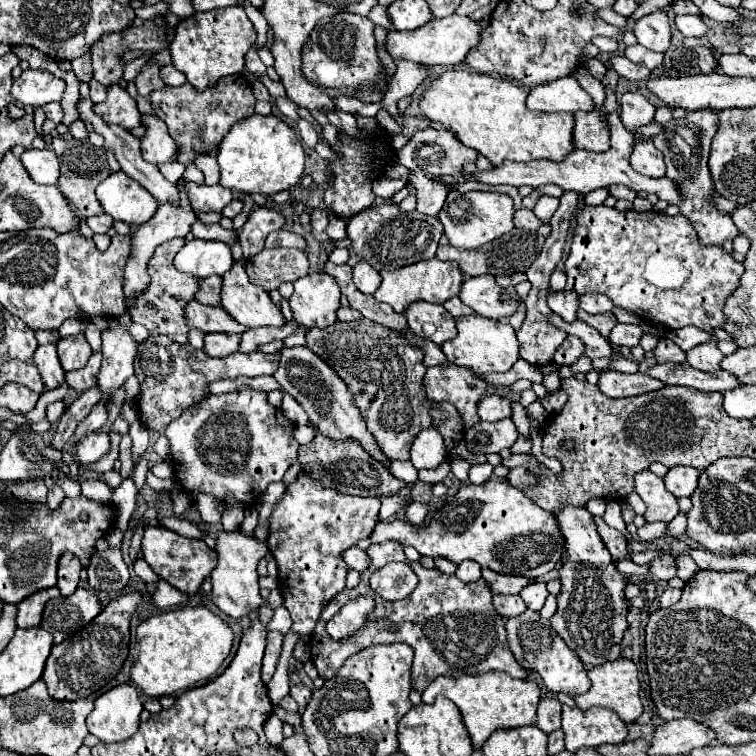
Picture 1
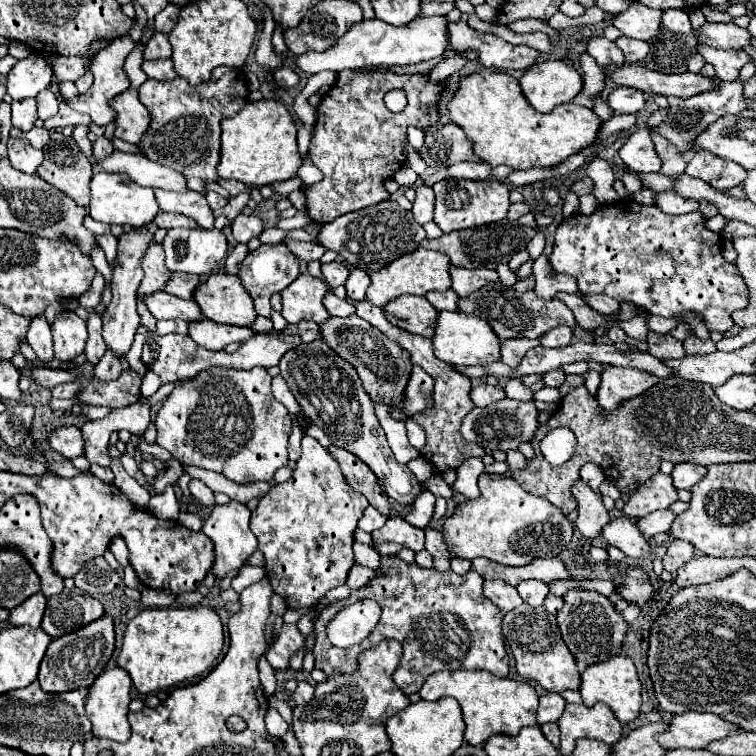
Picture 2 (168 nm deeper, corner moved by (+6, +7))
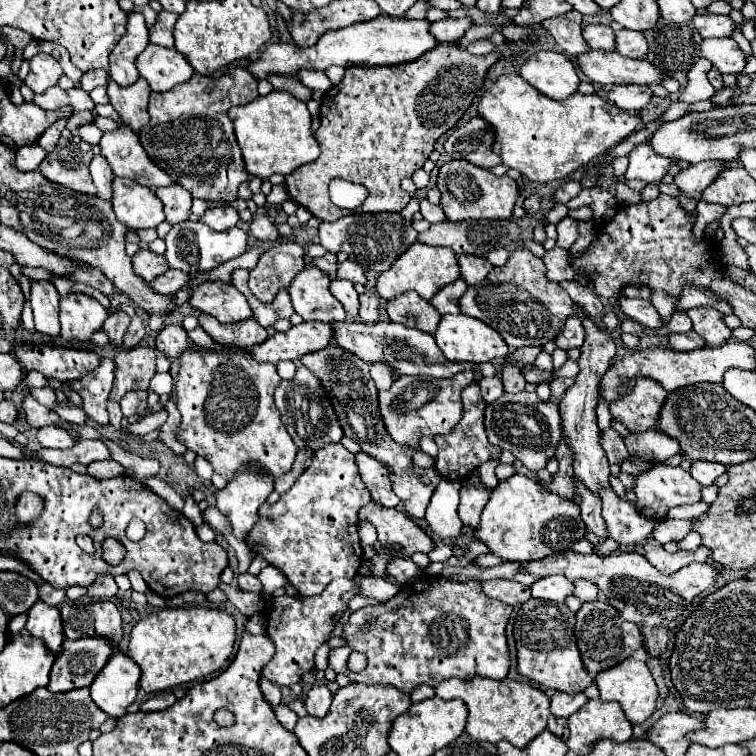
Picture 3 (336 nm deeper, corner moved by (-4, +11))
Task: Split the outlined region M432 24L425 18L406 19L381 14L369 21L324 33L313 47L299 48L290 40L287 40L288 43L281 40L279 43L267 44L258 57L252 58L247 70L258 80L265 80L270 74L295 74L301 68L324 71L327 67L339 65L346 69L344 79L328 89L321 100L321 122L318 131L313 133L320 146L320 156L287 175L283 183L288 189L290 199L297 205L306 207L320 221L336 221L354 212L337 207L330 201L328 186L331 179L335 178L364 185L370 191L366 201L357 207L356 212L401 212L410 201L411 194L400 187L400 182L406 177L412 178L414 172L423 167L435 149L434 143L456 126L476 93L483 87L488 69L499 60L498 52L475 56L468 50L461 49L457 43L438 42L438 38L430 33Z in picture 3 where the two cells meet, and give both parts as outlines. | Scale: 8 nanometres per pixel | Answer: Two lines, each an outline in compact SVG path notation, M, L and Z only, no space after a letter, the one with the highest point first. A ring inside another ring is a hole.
M381 14L369 21L361 21L338 29L334 32L324 33L324 36L310 48L299 48L292 41L285 40L275 44L269 43L262 48L258 57L254 57L247 67L251 75L258 80L265 80L270 74L290 75L297 73L301 68L324 71L327 67L339 65L351 66L387 66L398 65L415 61L439 45L438 38L430 33L432 22L427 19L395 18L388 14Z
M439 42L437 48L432 49L431 51L424 53L422 57L415 59L415 61L411 61L408 63L399 63L398 65L387 65L387 66L375 66L375 67L367 67L367 66L351 66L347 67L344 79L338 83L338 85L333 85L332 88L328 89L326 93L324 93L324 97L321 100L321 109L320 109L320 126L318 127L318 131L314 134L316 141L318 142L318 146L320 146L320 156L316 158L310 164L306 164L290 175L287 175L284 180L284 185L288 189L288 194L290 195L290 199L295 201L297 205L302 205L312 213L314 217L318 217L322 222L331 222L340 219L341 217L351 215L353 210L350 209L342 209L334 205L332 201L330 201L329 195L329 184L331 179L341 178L348 182L356 183L364 185L370 191L366 201L357 207L356 212L358 213L380 213L380 212L401 212L404 207L406 207L407 203L411 199L411 194L406 193L406 191L400 187L401 181L406 177L412 178L414 172L417 169L422 168L424 162L428 160L431 152L435 149L434 143L438 140L441 135L444 135L449 129L452 129L456 126L459 119L462 118L464 112L467 111L468 107L472 103L472 100L476 97L476 93L478 93L483 87L483 81L485 81L485 76L487 75L488 69L496 64L499 60L499 53L493 52L486 56L475 56L471 55L468 50L461 49L461 47L457 43L446 44Z

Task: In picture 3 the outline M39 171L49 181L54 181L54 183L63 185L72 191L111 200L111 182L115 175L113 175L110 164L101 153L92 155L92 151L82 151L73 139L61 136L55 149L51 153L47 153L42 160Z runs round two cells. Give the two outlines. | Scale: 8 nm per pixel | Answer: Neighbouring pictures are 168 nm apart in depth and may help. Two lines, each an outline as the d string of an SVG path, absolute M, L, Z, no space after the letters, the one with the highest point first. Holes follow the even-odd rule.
M61 136L55 149L42 160L39 171L46 179L58 185L78 193L97 196L97 188L89 171L93 157L92 151L82 151L73 139Z
M101 153L94 155L89 165L89 171L97 188L97 197L111 200L111 182L115 175L113 175L110 164L107 163Z

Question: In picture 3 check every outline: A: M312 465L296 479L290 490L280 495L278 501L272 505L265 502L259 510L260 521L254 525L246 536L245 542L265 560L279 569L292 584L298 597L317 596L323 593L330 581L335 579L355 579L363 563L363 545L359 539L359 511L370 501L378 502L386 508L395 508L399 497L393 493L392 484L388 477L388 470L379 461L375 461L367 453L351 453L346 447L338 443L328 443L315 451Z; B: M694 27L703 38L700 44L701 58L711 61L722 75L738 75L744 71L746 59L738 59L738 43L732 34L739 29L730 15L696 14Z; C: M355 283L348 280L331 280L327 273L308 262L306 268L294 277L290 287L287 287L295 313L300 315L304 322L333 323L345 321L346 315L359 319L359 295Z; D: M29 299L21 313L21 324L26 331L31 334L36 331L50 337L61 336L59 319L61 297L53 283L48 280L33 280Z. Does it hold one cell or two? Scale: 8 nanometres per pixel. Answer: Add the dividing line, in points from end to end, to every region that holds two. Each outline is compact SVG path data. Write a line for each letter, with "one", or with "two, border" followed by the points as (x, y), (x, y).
A: two, border (355, 455), (355, 465), (359, 476), (373, 500)
B: two, border (731, 37), (708, 37), (703, 39)
C: two, border (331, 280), (328, 285), (329, 292), (339, 302), (346, 314)
D: two, border (29, 302), (32, 316), (35, 330)

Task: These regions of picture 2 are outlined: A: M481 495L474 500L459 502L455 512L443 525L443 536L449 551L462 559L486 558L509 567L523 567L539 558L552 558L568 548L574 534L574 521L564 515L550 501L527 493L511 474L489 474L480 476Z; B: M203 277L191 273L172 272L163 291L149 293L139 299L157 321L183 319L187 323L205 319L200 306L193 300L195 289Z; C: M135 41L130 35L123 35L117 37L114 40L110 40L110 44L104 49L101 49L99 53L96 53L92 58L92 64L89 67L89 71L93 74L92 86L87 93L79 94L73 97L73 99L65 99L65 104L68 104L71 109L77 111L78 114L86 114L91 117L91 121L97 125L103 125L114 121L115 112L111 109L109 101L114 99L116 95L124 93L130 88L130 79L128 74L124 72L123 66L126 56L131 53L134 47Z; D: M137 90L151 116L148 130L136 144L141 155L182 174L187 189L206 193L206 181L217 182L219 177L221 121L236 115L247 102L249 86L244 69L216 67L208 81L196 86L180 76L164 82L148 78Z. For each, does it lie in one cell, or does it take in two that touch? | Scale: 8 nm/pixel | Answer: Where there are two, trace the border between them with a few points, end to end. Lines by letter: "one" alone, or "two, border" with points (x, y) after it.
A: one
B: two, border (162, 291), (177, 296), (192, 300)
C: one
D: one

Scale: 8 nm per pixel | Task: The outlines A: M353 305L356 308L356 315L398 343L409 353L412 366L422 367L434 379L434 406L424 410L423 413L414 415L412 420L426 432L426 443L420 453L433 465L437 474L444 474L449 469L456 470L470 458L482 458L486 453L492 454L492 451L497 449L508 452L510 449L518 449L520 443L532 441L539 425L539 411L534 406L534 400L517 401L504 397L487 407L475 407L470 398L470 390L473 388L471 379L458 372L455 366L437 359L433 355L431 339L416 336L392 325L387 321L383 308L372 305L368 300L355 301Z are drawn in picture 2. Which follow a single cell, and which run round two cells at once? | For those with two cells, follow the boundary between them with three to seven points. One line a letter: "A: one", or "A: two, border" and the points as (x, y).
A: two, border (474, 405), (463, 417), (459, 432), (466, 440), (479, 444), (487, 452)

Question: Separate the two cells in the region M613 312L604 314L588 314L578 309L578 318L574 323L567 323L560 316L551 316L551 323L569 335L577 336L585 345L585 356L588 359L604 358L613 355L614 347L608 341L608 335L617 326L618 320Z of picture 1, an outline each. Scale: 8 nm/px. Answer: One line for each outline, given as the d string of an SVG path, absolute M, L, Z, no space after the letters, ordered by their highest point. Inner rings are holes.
M578 309L578 318L579 320L582 320L582 322L586 322L588 326L591 326L591 328L595 328L602 334L602 336L605 336L605 338L608 338L608 335L610 332L612 332L612 329L614 329L615 326L617 326L618 320L616 319L616 316L612 314L613 312L604 312L604 314L588 314L588 312L585 312L582 309Z
M551 316L551 323L554 323L555 327L560 328L569 335L577 336L582 340L585 345L585 356L588 359L604 358L613 355L614 347L610 345L608 338L602 336L598 330L588 326L586 322L582 320L575 320L574 323L567 323L562 320L560 316Z

